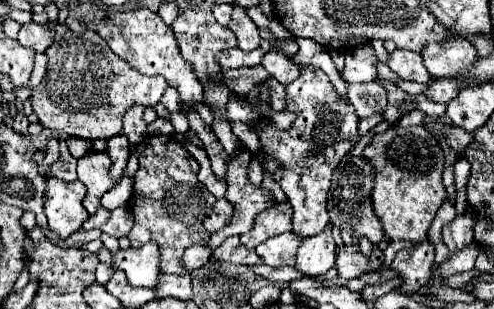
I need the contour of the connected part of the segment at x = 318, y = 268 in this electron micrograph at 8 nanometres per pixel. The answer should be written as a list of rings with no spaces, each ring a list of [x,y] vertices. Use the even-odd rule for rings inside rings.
[[[326,227],[318,237],[308,237],[306,241],[302,241],[294,267],[302,275],[318,277],[334,267],[334,257],[336,257],[336,243],[332,239],[330,227]]]

